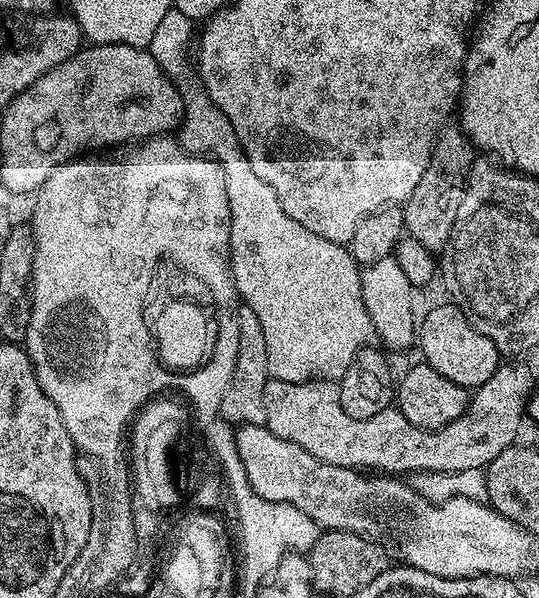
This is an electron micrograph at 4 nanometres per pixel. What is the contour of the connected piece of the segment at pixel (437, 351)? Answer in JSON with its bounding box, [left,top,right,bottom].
[415,304,499,390]

